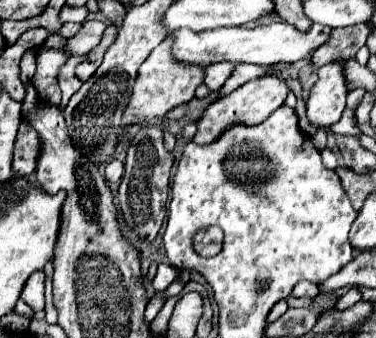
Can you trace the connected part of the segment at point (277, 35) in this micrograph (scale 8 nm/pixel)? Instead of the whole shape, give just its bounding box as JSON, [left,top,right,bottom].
[172,22,330,66]

